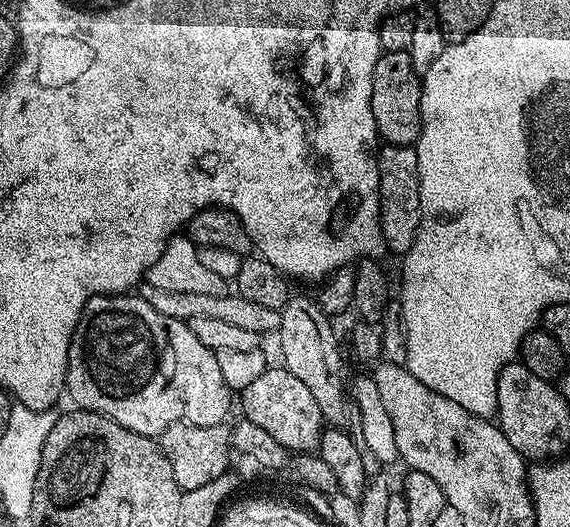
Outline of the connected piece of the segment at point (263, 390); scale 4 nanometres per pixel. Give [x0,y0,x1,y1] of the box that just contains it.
[241,366,325,454]

